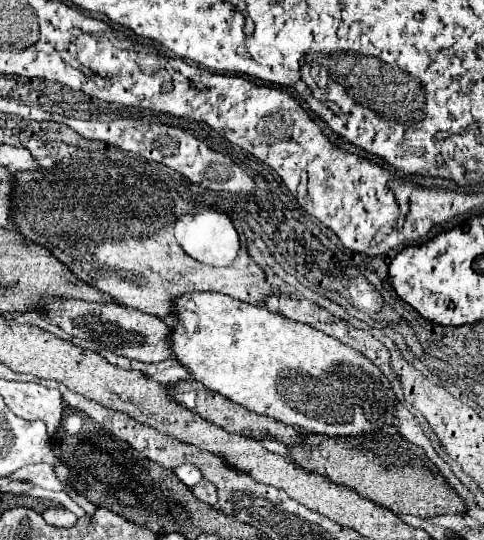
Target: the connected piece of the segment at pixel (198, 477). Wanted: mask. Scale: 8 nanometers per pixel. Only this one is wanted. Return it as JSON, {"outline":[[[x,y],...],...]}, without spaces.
{"outline":[[[194,465],[176,467],[174,473],[176,473],[178,479],[180,479],[184,485],[188,485],[188,487],[194,487],[194,485],[198,485],[198,483],[202,481],[202,473],[200,473],[198,467],[194,467]]]}

